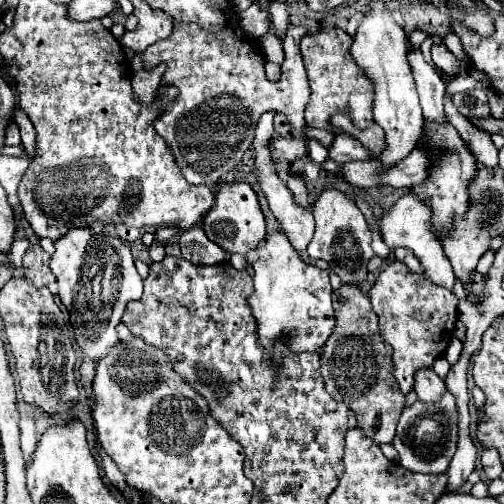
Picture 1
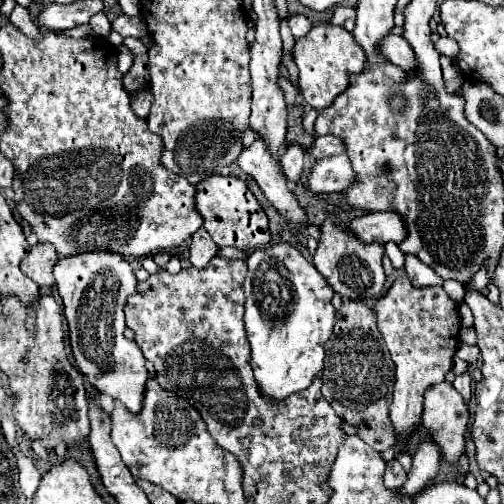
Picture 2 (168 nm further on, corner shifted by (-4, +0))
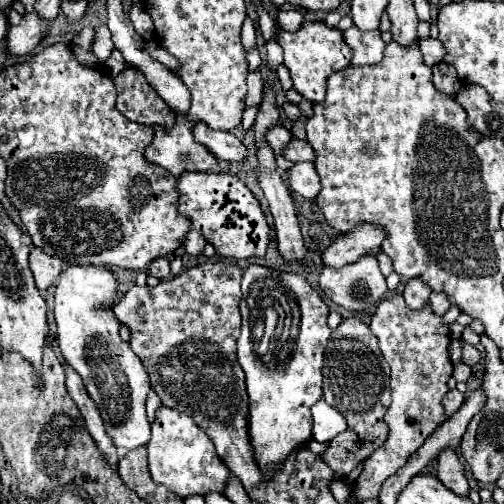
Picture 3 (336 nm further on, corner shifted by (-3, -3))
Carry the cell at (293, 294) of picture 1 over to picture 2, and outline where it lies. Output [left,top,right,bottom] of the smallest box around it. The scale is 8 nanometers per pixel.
[242,243,334,401]

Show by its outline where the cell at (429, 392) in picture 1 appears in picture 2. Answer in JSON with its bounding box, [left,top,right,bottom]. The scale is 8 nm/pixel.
[422,383,468,483]

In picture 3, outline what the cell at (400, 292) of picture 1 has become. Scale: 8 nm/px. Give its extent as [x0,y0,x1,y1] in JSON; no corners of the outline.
[355,294,453,500]

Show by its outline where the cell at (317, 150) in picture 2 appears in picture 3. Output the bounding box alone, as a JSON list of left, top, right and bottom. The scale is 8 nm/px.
[287,138,315,162]

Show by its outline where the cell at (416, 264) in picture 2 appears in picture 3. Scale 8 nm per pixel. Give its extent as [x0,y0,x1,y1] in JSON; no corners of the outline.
[403,278,431,308]

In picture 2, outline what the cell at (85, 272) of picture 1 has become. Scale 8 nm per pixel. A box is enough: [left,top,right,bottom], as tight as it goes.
[54,251,150,413]

